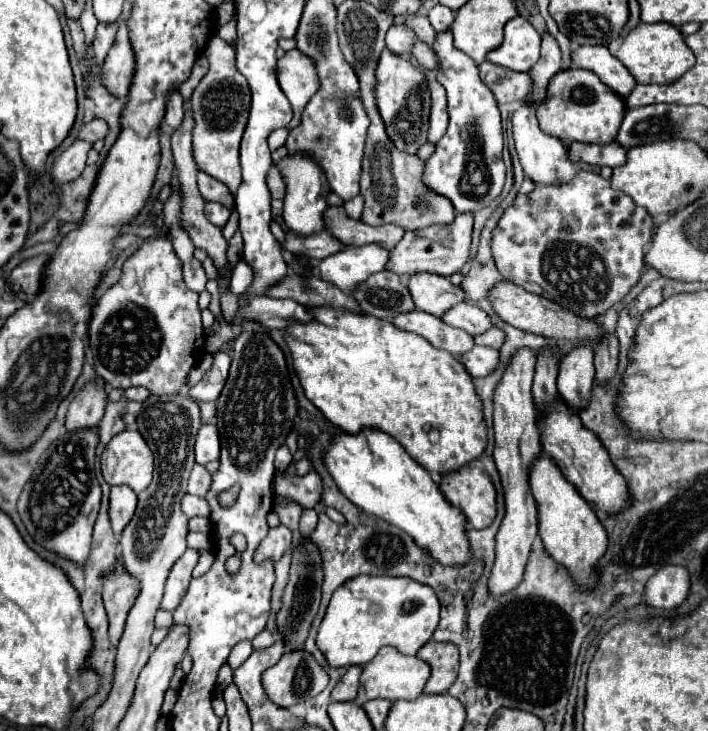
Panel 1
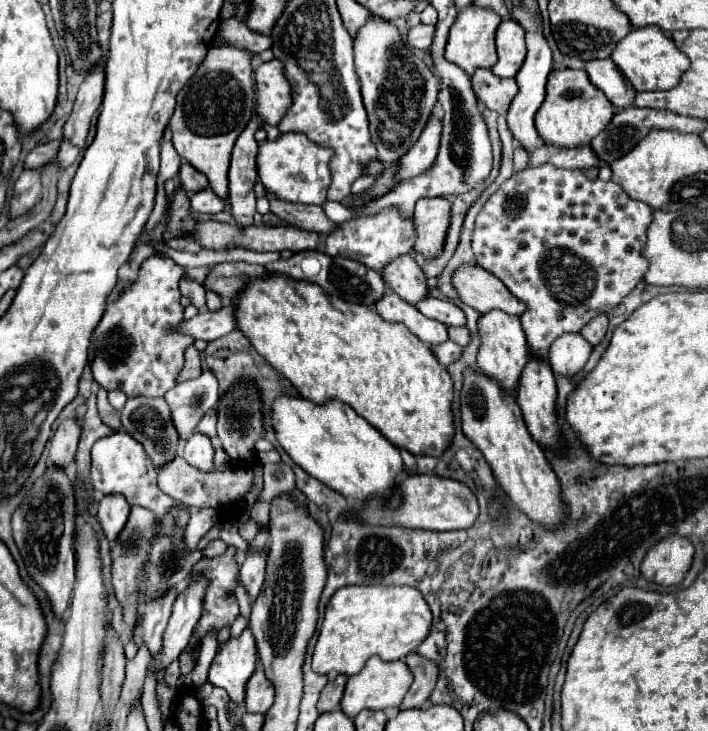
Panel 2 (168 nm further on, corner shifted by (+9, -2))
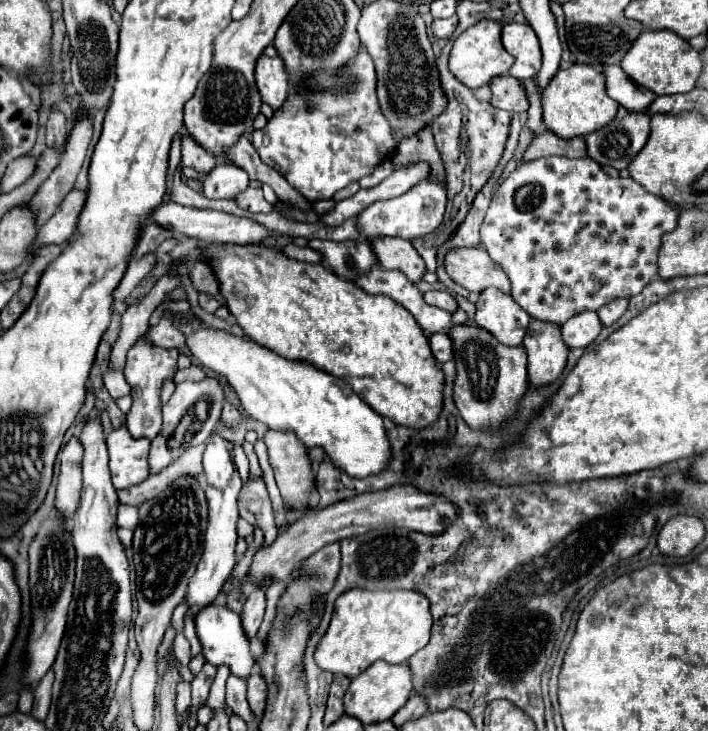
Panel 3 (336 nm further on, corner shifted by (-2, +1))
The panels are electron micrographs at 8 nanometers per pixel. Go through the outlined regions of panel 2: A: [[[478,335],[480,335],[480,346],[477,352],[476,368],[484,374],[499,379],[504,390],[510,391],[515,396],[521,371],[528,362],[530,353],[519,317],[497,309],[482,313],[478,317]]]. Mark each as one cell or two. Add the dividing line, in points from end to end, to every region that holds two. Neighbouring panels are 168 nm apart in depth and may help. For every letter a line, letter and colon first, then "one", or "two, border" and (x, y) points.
A: one

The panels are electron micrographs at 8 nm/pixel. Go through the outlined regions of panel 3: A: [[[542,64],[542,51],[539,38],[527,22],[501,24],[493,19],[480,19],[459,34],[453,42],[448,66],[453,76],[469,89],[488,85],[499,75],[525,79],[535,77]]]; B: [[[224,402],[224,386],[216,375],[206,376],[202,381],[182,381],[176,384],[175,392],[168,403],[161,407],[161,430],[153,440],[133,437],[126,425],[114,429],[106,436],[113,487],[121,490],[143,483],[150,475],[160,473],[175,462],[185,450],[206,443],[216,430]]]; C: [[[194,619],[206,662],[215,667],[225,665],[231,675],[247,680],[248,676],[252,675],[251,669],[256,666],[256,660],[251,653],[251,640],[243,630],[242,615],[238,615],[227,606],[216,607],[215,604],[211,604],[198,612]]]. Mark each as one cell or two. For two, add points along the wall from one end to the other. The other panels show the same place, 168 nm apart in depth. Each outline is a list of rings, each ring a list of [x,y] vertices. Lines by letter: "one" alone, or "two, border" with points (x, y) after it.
A: two, border (503, 24), (500, 32), (501, 43), (513, 58), (512, 64), (507, 69), (508, 73)
B: two, border (152, 440), (148, 454), (148, 464), (152, 473)
C: one

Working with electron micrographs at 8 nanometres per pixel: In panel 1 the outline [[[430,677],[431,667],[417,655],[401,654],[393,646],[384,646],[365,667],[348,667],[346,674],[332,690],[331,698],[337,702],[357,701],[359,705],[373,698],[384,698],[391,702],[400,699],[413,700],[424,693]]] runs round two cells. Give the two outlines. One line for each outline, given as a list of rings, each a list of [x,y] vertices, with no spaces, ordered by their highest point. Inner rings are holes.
[[[393,646],[381,647],[375,658],[362,667],[360,689],[356,699],[359,705],[373,698],[384,698],[391,702],[396,700],[413,700],[424,693],[425,686],[431,677],[431,667],[417,655],[401,654]]]
[[[360,666],[348,667],[346,674],[339,679],[335,689],[331,692],[332,701],[356,701],[360,689],[360,677],[363,672]]]

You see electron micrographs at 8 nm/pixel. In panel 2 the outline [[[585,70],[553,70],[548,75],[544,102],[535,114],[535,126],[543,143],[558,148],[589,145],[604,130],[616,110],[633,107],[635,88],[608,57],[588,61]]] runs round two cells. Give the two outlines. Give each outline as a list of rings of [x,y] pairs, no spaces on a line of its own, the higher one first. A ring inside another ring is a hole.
[[[609,57],[599,61],[588,61],[585,66],[590,82],[605,94],[616,110],[633,107],[635,88]]]
[[[553,70],[548,75],[544,102],[535,114],[535,126],[543,143],[558,148],[584,146],[604,130],[614,111],[605,94],[590,82],[585,70]]]

